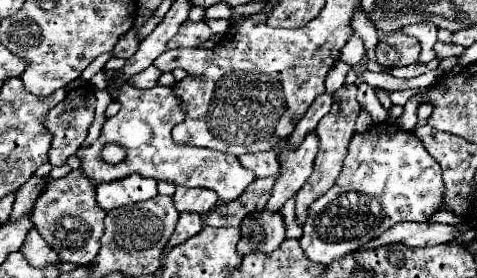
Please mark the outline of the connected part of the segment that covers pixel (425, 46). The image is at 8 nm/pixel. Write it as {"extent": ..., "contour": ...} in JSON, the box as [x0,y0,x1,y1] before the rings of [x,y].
{"extent":[402,22,438,64],"contour":[[[430,22],[410,24],[410,26],[402,28],[402,32],[408,34],[408,36],[418,38],[418,42],[420,42],[420,46],[422,46],[418,64],[426,64],[426,62],[430,62],[430,60],[436,56],[436,52],[434,52],[434,44],[436,44],[436,32],[438,32],[438,28],[436,28],[434,24],[430,24]]]}

